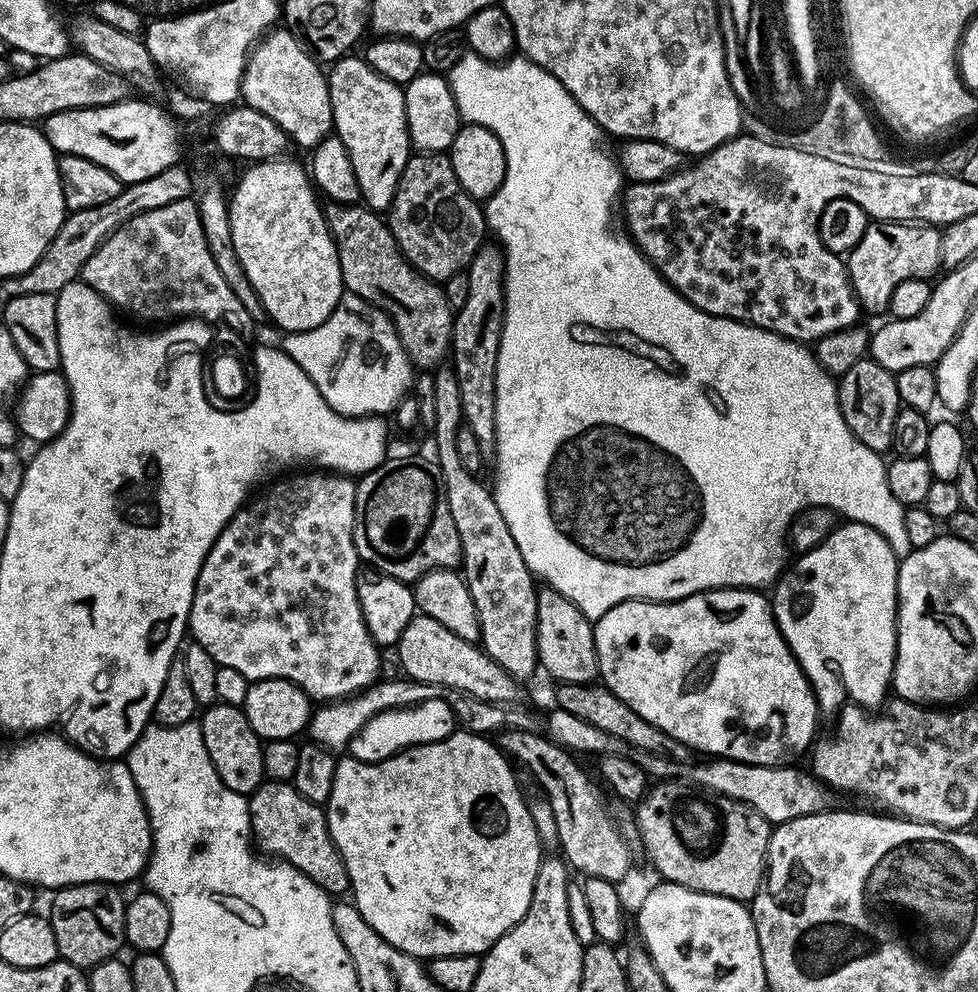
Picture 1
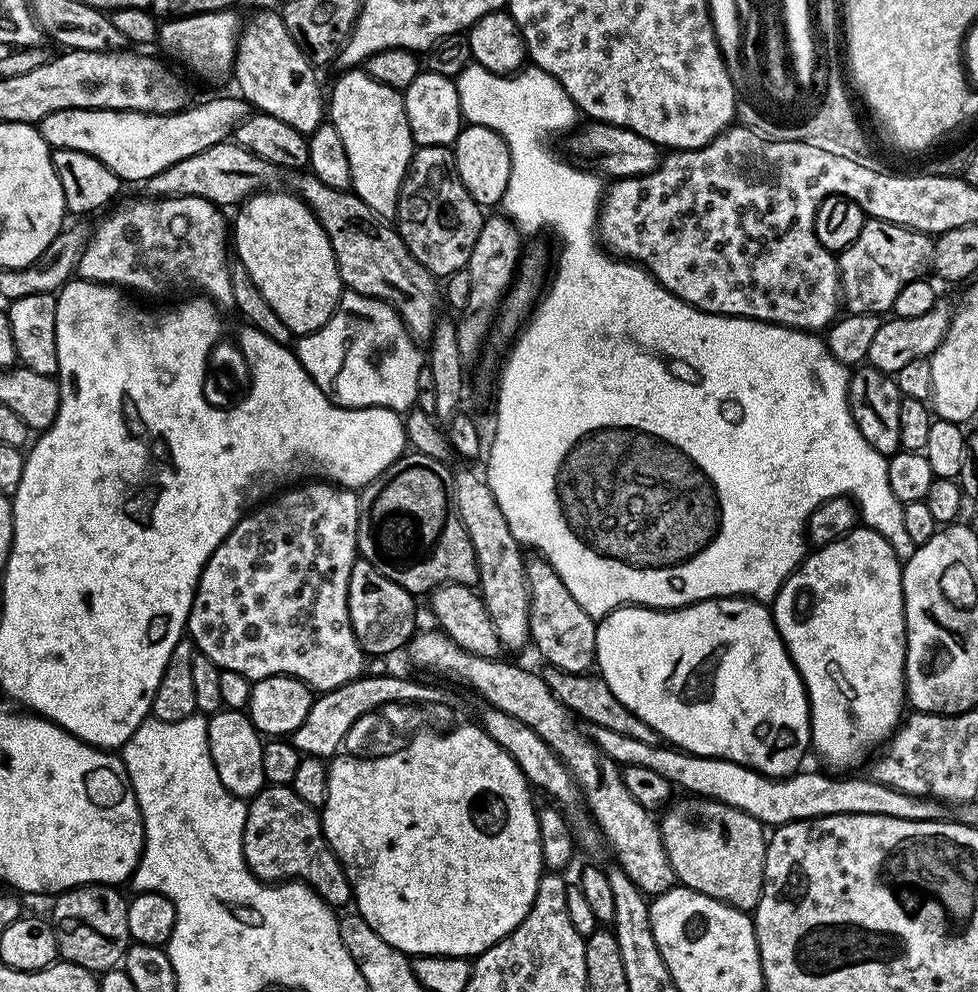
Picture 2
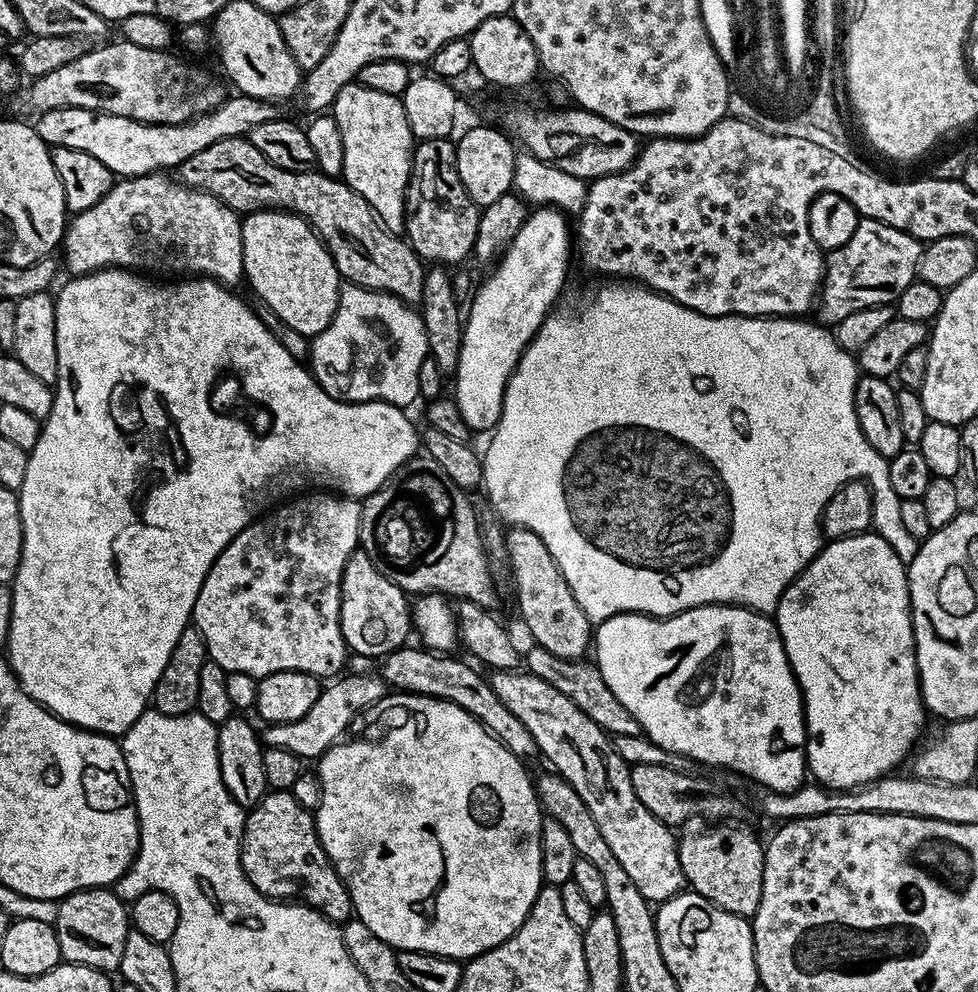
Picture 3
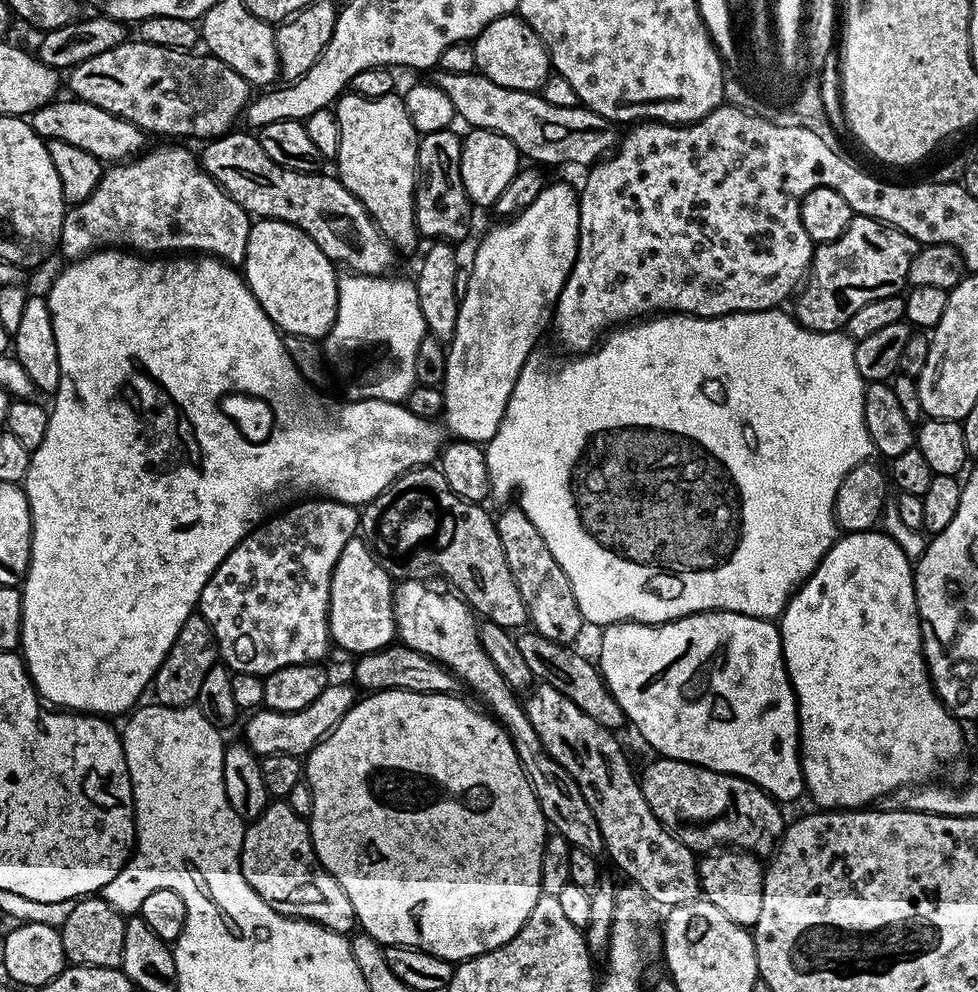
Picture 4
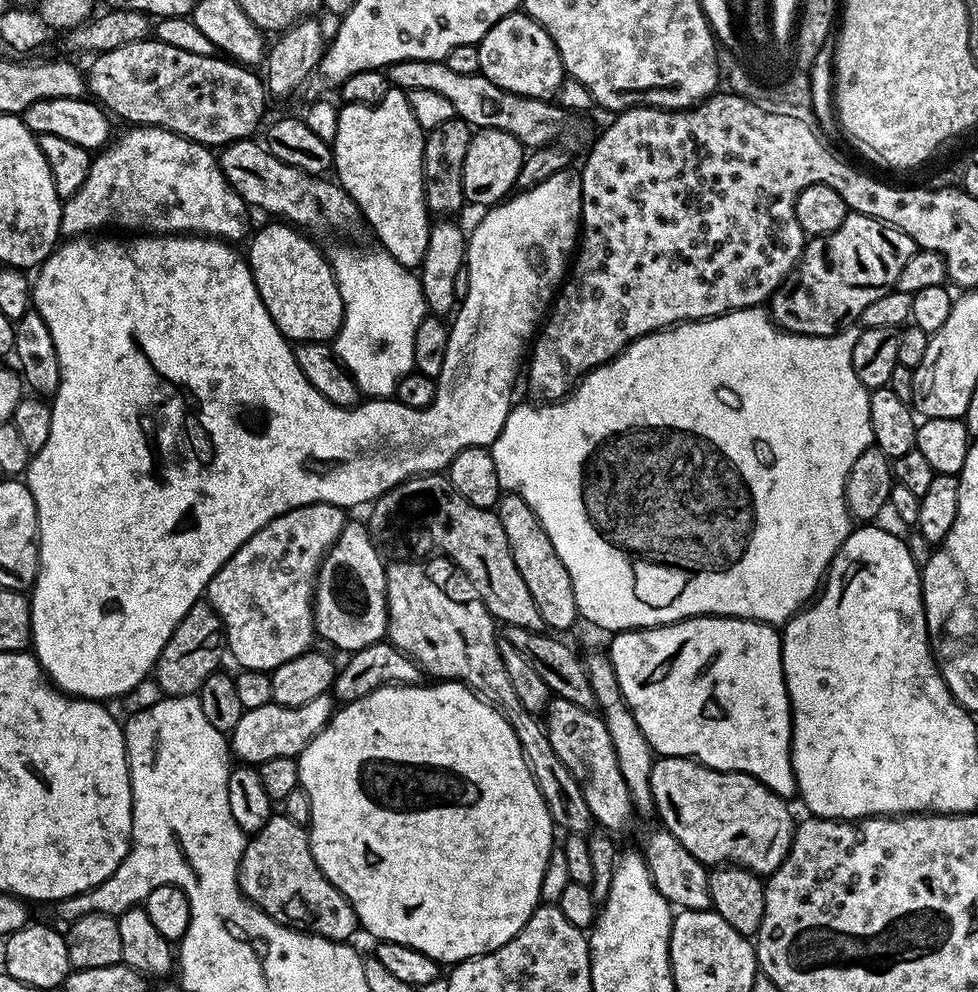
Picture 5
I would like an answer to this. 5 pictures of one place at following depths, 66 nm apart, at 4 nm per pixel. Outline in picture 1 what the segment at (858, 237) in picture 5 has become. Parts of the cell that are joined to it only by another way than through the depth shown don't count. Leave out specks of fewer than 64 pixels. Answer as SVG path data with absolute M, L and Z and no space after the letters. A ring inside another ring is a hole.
M872 222L866 234L847 253L846 271L848 283L851 284L861 309L868 312L888 312L890 294L894 286L907 280L928 280L941 271L942 254L941 229L930 224L915 222ZM937 271L937 272L936 272ZM936 272L936 273L935 273ZM933 275L933 276L932 276Z

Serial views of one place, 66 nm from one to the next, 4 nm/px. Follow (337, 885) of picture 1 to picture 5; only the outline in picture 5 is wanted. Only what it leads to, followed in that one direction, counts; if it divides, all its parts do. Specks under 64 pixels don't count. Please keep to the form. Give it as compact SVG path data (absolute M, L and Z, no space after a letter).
M273 814L262 830L251 833L240 855L236 877L244 897L274 918L274 922L337 942L351 941L351 936L358 932L352 903L328 881L322 870L318 870L318 862L314 862L307 827L290 822L288 816Z

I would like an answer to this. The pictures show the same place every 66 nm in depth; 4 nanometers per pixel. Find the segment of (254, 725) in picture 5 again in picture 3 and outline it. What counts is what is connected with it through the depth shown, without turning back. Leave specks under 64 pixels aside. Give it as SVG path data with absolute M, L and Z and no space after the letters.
M360 672L348 675L341 675L335 682L329 683L332 684L329 688L328 685L321 687L318 702L314 702L314 706L310 706L310 710L306 710L306 714L298 718L298 722L267 725L262 732L263 743L270 748L290 750L290 754L305 762L311 762L312 759L315 761L323 756L345 735L343 732L355 722L356 715L374 707L386 693L386 685L379 675L363 676Z

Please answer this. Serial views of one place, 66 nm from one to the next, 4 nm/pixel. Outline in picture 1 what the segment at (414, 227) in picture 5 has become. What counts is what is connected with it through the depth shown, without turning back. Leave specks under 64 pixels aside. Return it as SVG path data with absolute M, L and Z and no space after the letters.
M349 54L331 65L327 78L334 134L342 138L342 146L346 146L350 154L350 162L354 166L354 178L358 178L363 203L373 210L387 210L392 205L396 187L402 178L402 170L410 155L403 87L370 70L368 63L356 54Z

